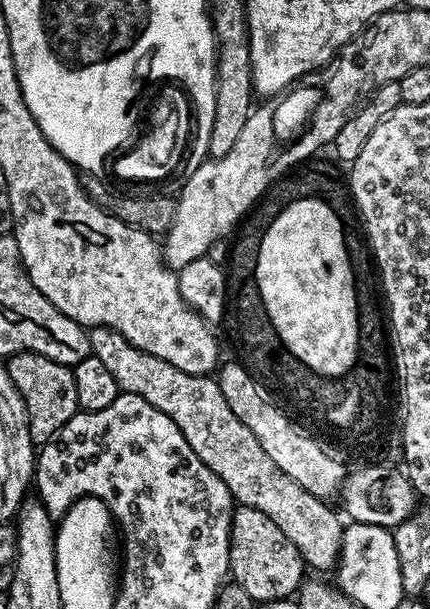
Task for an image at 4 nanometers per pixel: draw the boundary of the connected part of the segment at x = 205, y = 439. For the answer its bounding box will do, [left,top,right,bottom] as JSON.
[88,327,345,572]

